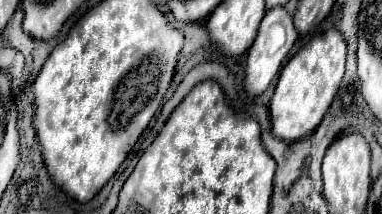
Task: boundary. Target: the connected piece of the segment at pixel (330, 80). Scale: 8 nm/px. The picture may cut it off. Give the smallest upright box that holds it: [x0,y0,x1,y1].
[269,29,347,143]

